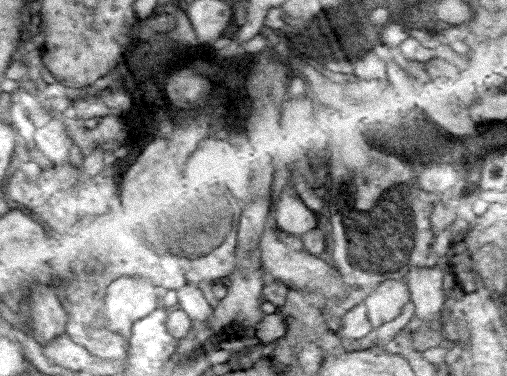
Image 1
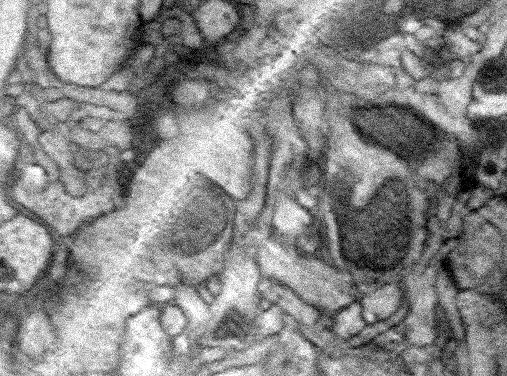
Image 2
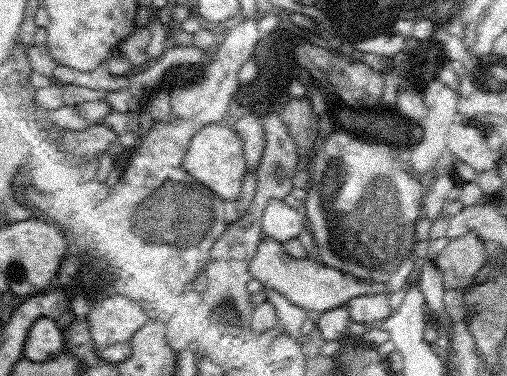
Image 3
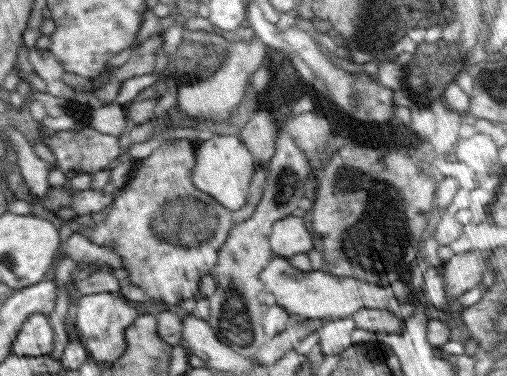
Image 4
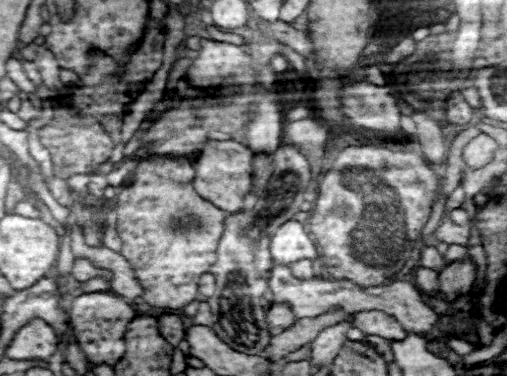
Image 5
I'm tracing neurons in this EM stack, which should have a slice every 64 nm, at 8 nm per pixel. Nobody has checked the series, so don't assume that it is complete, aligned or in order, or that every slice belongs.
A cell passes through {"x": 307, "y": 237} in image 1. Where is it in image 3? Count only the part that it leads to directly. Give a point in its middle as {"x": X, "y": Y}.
{"x": 294, "y": 248}

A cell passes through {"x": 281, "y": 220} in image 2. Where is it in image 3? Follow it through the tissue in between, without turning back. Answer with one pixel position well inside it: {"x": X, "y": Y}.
{"x": 281, "y": 222}

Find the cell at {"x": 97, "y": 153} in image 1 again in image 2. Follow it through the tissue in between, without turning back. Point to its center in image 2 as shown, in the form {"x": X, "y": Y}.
{"x": 97, "y": 177}

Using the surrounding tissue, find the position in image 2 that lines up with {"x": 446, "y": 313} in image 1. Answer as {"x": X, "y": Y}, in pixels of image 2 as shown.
{"x": 441, "y": 310}

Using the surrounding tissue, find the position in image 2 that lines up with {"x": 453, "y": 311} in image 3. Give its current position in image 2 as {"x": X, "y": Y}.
{"x": 465, "y": 312}

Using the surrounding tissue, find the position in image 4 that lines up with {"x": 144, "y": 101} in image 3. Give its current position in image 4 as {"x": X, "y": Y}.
{"x": 151, "y": 109}

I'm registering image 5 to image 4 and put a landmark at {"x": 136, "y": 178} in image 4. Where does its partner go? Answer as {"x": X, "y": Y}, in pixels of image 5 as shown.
{"x": 136, "y": 178}

